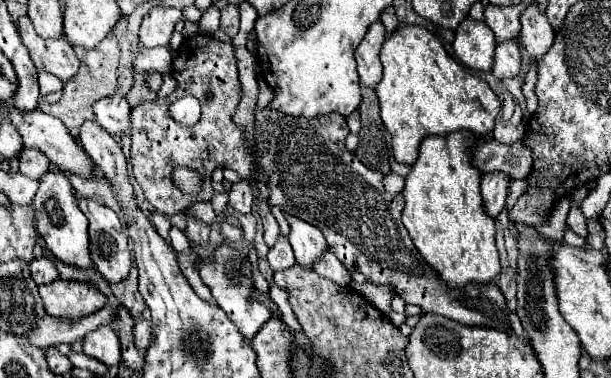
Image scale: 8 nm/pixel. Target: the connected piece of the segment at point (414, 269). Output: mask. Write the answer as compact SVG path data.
M265 108L263 112L255 112L255 118L257 118L257 144L261 150L261 158L257 162L259 166L257 174L267 176L269 206L279 206L283 212L289 212L317 226L323 232L329 248L345 264L347 270L355 268L363 272L369 282L375 282L375 284L393 284L397 296L403 296L407 304L421 306L423 312L441 314L465 326L495 328L495 330L529 340L527 334L523 332L519 316L507 310L505 298L495 284L469 284L467 288L461 288L461 290L447 290L445 282L441 282L441 278L437 278L433 270L429 272L429 264L417 254L417 248L413 246L409 232L405 230L401 222L405 198L401 194L397 196L389 194L383 188L383 174L377 170L369 170L365 164L357 160L353 152L349 152L343 146L343 140L349 134L349 126L343 116L333 112L333 114L315 116L315 118L295 118L295 116L287 116L287 114Z

